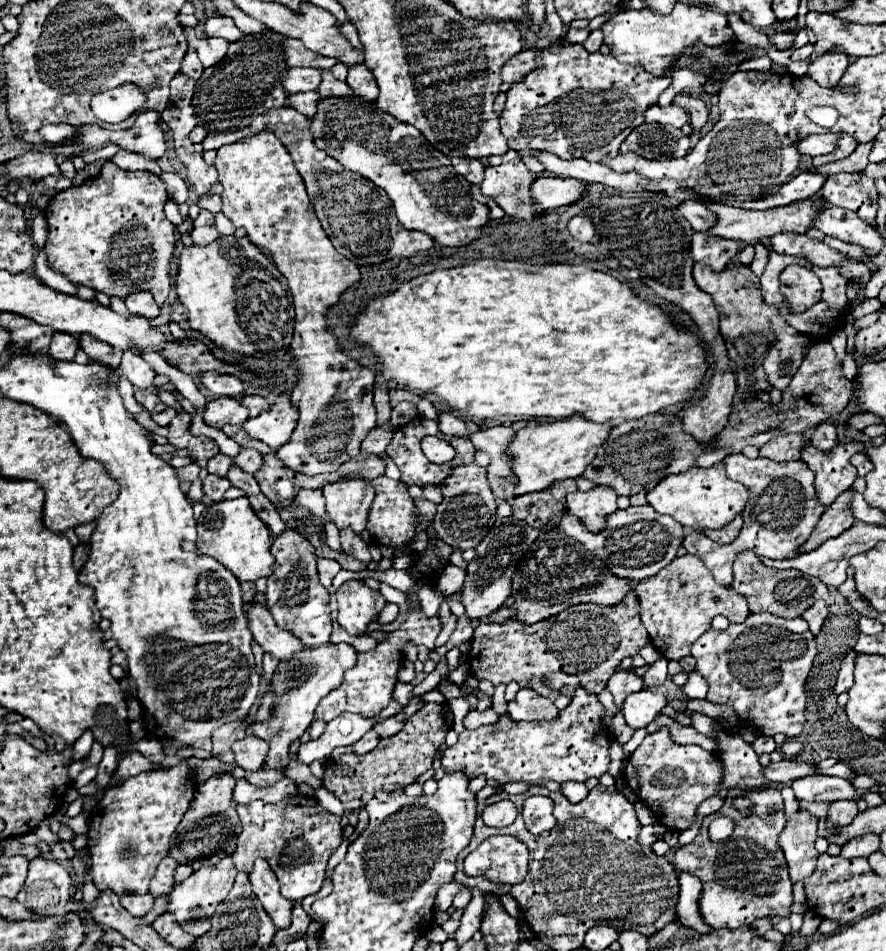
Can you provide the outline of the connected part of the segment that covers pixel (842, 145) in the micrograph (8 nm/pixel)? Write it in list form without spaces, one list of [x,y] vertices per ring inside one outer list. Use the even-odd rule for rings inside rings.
[[[845,135],[845,137],[839,141],[839,145],[837,145],[837,149],[835,149],[833,153],[821,155],[821,157],[813,157],[813,167],[821,167],[821,165],[825,165],[825,163],[833,163],[833,161],[845,159],[847,155],[851,155],[851,151],[853,151],[855,147],[857,147],[857,141],[855,141],[851,135]]]

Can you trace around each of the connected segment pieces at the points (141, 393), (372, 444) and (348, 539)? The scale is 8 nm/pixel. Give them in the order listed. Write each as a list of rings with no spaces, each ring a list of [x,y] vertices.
[[[147,387],[147,389],[135,389],[135,399],[149,411],[149,413],[159,413],[165,409],[165,405],[159,401],[157,397],[157,389],[155,387]]]
[[[385,423],[383,427],[375,427],[367,437],[365,437],[365,443],[363,443],[363,451],[365,453],[373,453],[373,455],[379,455],[387,449],[391,437],[395,433],[395,427],[391,423]]]
[[[345,529],[345,531],[339,533],[339,537],[341,537],[341,547],[343,547],[343,551],[345,551],[347,555],[359,559],[361,563],[369,563],[369,561],[371,561],[369,547],[367,547],[367,543],[365,543],[359,535],[355,535],[353,531]]]

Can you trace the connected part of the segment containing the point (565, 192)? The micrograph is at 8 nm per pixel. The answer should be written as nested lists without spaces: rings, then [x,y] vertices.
[[[537,177],[531,187],[533,205],[541,211],[571,205],[575,199],[583,195],[583,191],[585,187],[581,181],[561,177]]]

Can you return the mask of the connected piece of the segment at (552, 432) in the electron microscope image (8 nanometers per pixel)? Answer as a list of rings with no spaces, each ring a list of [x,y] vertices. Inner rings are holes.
[[[571,415],[569,419],[559,419],[551,423],[535,423],[515,433],[509,443],[509,455],[513,457],[513,471],[519,479],[515,495],[547,489],[553,481],[575,479],[583,475],[585,467],[595,459],[597,451],[605,445],[611,423],[593,423],[583,415]]]

